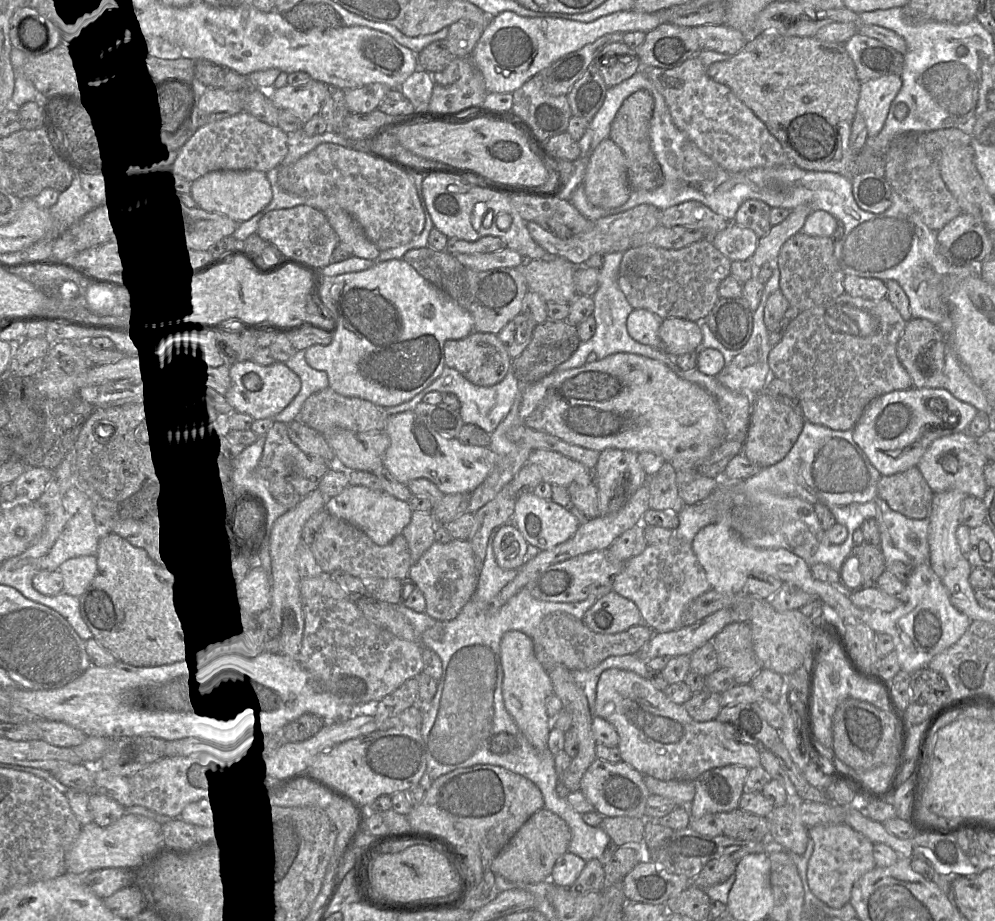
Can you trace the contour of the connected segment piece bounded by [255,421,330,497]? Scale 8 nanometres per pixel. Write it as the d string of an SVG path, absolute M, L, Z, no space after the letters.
M274 421L264 436L262 454L255 467L255 475L264 480L280 475L294 487L300 497L304 497L318 487L329 468L330 464L323 458L304 453L290 440L286 423Z

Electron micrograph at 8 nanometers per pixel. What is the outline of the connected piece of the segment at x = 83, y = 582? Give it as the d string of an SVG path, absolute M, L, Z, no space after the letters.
M83 555L63 562L59 571L63 576L63 592L81 596L95 578L98 571L96 555Z

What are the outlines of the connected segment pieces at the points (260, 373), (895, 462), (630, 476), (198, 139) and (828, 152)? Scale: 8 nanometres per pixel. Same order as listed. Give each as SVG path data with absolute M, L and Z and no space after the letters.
M251 360L223 363L227 368L227 385L223 393L230 412L247 415L251 419L273 418L300 390L299 377L283 362L262 366Z
M916 388L895 390L872 400L853 428L853 439L865 452L873 466L886 476L917 467L930 444L943 436L967 432L978 410L957 399L945 388Z
M615 448L606 449L600 453L593 473L594 483L598 488L599 516L618 512L649 480L638 461L638 453Z
M243 111L200 126L190 137L175 144L169 159L169 170L185 178L217 170L257 170L267 173L286 157L287 136L278 126L271 126Z
M765 32L748 40L743 49L727 60L712 63L706 71L714 81L728 86L765 123L781 143L791 164L805 170L837 173L850 179L885 167L886 150L864 146L855 152L850 146L862 82L857 77L855 65L844 44L821 41L814 36L797 37Z

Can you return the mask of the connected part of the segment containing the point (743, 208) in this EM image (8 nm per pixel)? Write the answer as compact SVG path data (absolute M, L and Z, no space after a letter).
M748 199L738 208L734 222L740 226L753 230L759 238L767 234L770 224L771 207L764 201Z

